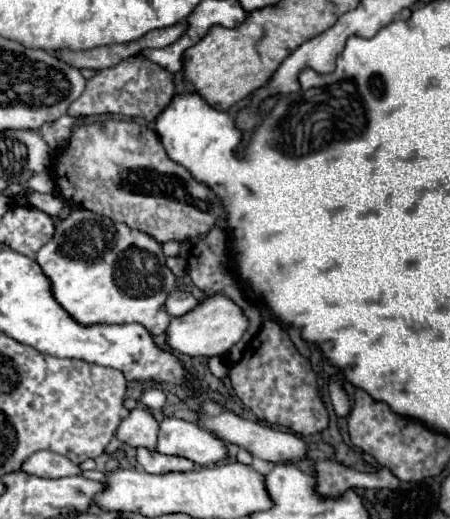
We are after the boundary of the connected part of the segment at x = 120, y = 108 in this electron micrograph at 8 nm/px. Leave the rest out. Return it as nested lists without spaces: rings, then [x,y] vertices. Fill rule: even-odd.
[[[137,54],[119,62],[113,68],[99,70],[97,76],[87,80],[85,92],[69,106],[69,114],[71,116],[123,114],[129,118],[143,118],[147,122],[153,122],[155,116],[171,102],[173,94],[175,94],[173,74]]]

